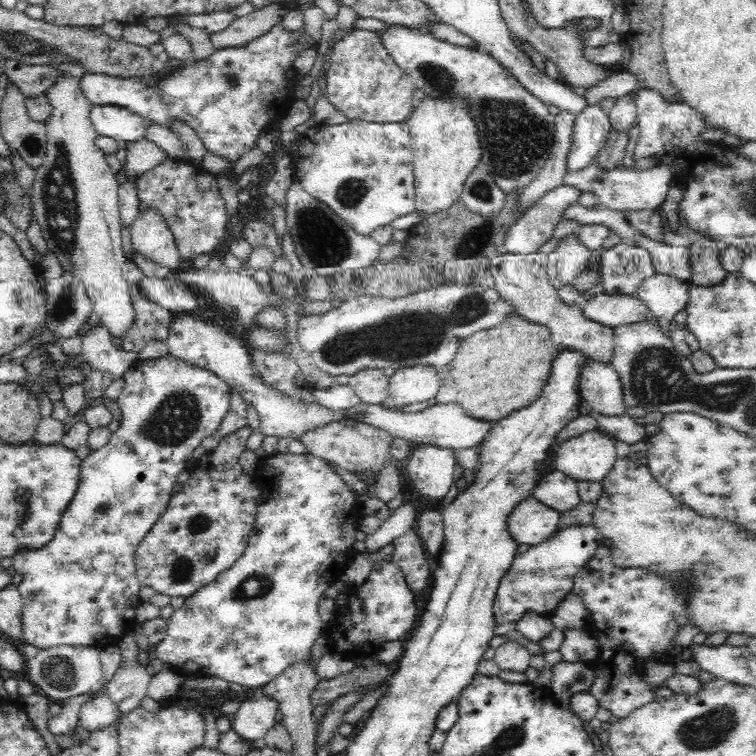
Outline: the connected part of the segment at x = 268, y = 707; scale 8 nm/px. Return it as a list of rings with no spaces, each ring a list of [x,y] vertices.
[[[261,695],[254,701],[245,700],[231,715],[231,730],[244,741],[256,748],[265,743],[267,733],[274,726],[277,702]]]

